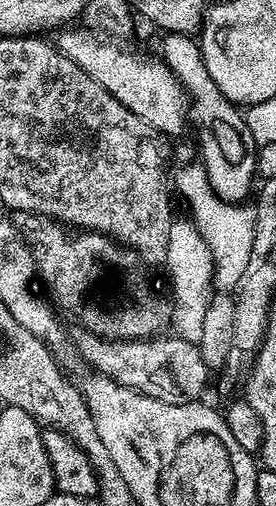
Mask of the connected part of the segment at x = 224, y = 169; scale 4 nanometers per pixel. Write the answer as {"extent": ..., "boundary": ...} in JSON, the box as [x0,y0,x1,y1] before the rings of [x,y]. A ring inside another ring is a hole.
{"extent":[161,33,257,203],"boundary":[[[168,33],[162,38],[163,53],[161,59],[173,71],[173,75],[183,84],[189,102],[189,121],[195,125],[199,136],[199,153],[201,164],[207,171],[208,181],[221,200],[234,203],[246,202],[251,193],[251,184],[257,181],[255,172],[256,144],[247,126],[244,114],[232,101],[225,99],[217,91],[217,83],[209,79],[205,68],[203,53],[190,36],[181,33]]]}

